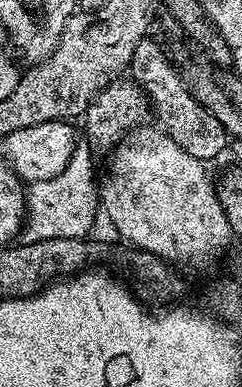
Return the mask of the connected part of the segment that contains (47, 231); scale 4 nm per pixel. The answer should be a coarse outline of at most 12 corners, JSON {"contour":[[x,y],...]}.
{"contour":[[92,148],[25,191],[24,243],[87,239],[100,218]]}

